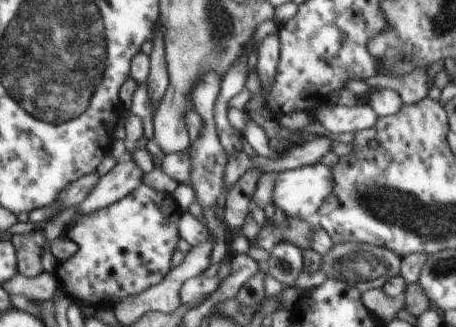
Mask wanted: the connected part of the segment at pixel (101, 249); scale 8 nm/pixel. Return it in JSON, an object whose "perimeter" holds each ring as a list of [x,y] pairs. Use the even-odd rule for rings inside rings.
{"perimeter":[[[143,184],[111,206],[99,208],[87,216],[74,218],[71,227],[66,226],[64,235],[71,242],[75,242],[75,254],[67,260],[58,262],[53,272],[59,288],[71,299],[89,302],[94,306],[103,306],[105,302],[117,304],[123,298],[137,296],[151,286],[159,284],[172,270],[173,252],[180,238],[178,224],[183,213],[183,210],[176,205],[173,194],[156,191]]]}

